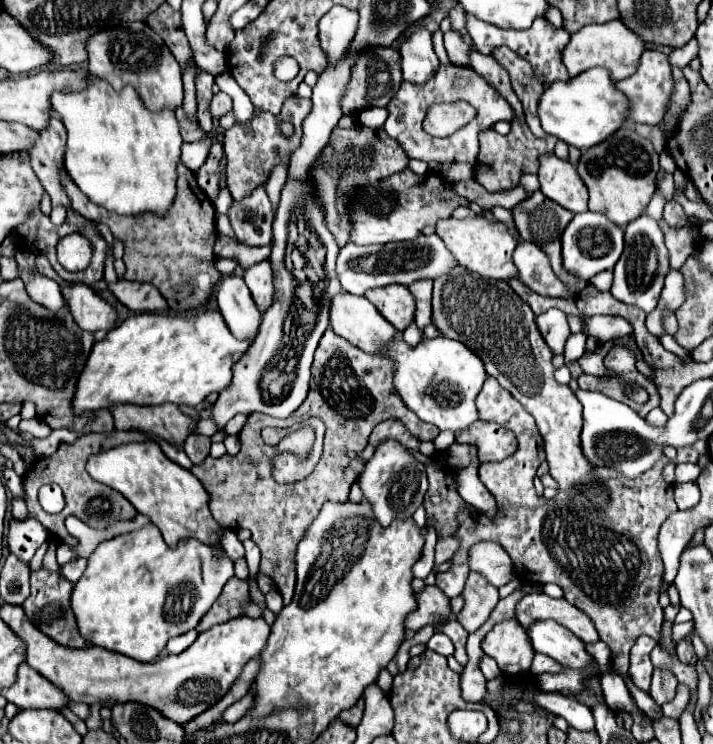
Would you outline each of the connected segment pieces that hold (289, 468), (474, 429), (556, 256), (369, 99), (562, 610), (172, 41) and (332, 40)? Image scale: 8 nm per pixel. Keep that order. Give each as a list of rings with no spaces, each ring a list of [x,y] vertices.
[[[311,416],[303,422],[305,426],[313,426],[317,432],[317,442],[313,446],[313,452],[307,460],[299,460],[291,453],[285,452],[271,459],[271,476],[281,482],[281,484],[289,484],[289,482],[299,482],[303,478],[307,478],[313,472],[319,458],[321,458],[321,450],[323,450],[323,434],[325,434],[325,424]]]
[[[477,420],[471,428],[457,434],[457,442],[477,444],[480,463],[488,462],[486,453],[492,453],[492,462],[495,462],[506,459],[517,450],[517,438],[511,430],[485,420]]]
[[[537,194],[531,196],[529,200],[517,204],[511,212],[513,212],[515,226],[517,226],[517,230],[519,230],[519,236],[521,236],[523,240],[535,242],[537,246],[541,246],[541,248],[547,252],[547,256],[549,256],[549,260],[551,260],[553,272],[555,272],[557,278],[567,286],[569,298],[575,298],[575,296],[581,292],[581,288],[587,286],[587,282],[581,282],[581,280],[577,280],[575,276],[569,276],[569,272],[565,272],[563,266],[561,266],[561,234],[563,234],[565,226],[571,222],[573,212],[569,212],[569,210],[565,210],[563,206],[557,206],[553,200],[549,200],[549,198],[545,198],[545,196],[537,196]]]
[[[375,48],[357,56],[357,64],[353,68],[353,76],[349,80],[347,94],[343,98],[343,114],[359,112],[369,106],[387,106],[401,86],[401,56],[393,48]]]
[[[543,592],[527,594],[517,604],[515,618],[525,628],[529,628],[537,620],[555,620],[561,626],[565,626],[567,630],[571,630],[575,636],[579,636],[585,644],[599,640],[599,634],[597,634],[591,618],[585,616],[585,612],[581,612],[579,608],[575,608],[573,604],[569,604],[563,598],[555,600],[555,598],[549,598]]]
[[[167,2],[159,6],[159,10],[147,20],[147,24],[163,38],[163,42],[169,46],[173,56],[179,60],[181,68],[191,60],[191,46],[187,42],[187,36],[183,32],[181,12],[173,10]]]
[[[333,6],[319,24],[319,40],[329,60],[341,60],[349,48],[349,38],[357,30],[359,14],[345,6]]]

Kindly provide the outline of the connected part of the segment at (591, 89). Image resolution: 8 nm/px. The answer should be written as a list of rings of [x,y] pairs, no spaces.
[[[607,68],[581,72],[581,76],[575,76],[567,82],[553,82],[543,92],[539,102],[539,118],[543,130],[579,150],[593,148],[595,144],[601,144],[611,134],[615,134],[627,120],[627,112],[629,98],[615,88]]]

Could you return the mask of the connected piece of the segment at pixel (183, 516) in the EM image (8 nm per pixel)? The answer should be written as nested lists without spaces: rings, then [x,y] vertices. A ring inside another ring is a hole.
[[[135,442],[111,448],[109,452],[91,456],[87,472],[93,480],[123,492],[139,514],[149,516],[149,520],[161,530],[169,548],[177,548],[177,544],[185,538],[195,538],[215,550],[221,548],[221,526],[211,516],[209,494],[189,470],[171,462],[159,444]]]

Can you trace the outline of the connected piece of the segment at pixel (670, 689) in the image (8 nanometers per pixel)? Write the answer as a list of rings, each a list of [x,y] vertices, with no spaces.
[[[653,670],[653,682],[651,682],[651,698],[661,706],[665,702],[671,702],[675,698],[677,690],[677,678],[671,670]]]

